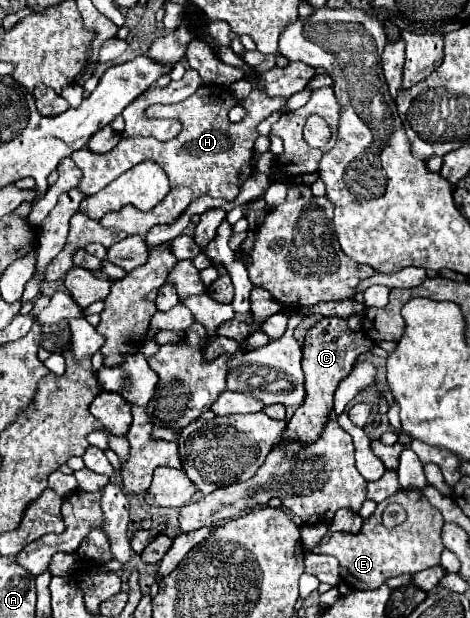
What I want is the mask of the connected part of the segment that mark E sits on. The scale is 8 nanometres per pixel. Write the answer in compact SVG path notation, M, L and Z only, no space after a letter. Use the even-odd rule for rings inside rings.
M402 489L390 499L378 503L378 509L370 521L364 521L364 531L360 535L350 535L350 533L332 533L328 543L320 543L314 553L324 553L332 555L340 561L340 575L342 579L354 587L354 589L378 589L380 585L386 583L386 579L404 575L404 573L418 573L428 567L438 565L438 559L444 551L442 539L440 539L440 529L444 525L442 515L438 509L434 509L428 499L410 489ZM390 503L400 503L406 505L406 515L408 519L402 525L396 525L392 529L384 527L382 523L382 513L386 505Z

